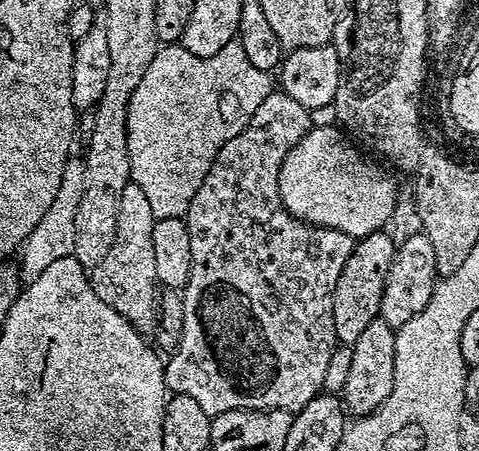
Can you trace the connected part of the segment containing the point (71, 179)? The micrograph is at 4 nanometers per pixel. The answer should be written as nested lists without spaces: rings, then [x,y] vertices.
[[[69,157],[66,168],[62,168],[62,184],[58,184],[58,196],[54,196],[50,208],[38,220],[38,228],[30,232],[18,254],[20,281],[27,284],[38,280],[54,260],[73,257],[76,253],[76,217],[78,204],[82,204],[82,192],[86,192],[86,161],[83,157]]]

